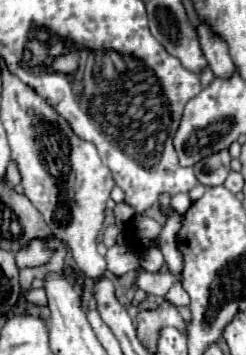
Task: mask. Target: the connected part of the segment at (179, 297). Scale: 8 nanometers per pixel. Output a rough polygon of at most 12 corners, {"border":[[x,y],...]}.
{"border":[[180,280],[168,290],[164,300],[174,306],[188,306],[186,290]]}

